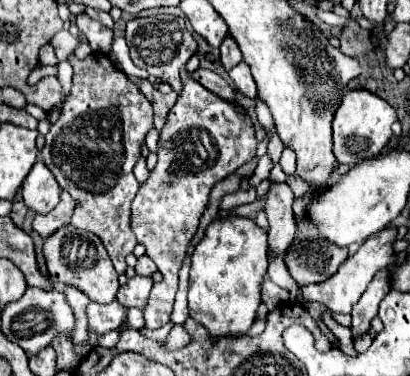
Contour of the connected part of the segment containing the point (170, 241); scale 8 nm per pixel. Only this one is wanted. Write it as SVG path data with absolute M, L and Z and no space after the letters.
M182 69L180 79L184 89L160 133L158 163L132 201L132 231L163 275L162 281L154 283L144 307L148 329L158 329L170 323L178 289L178 269L194 233L198 231L212 187L232 175L238 167L252 161L258 145L250 117L238 115L234 103L204 89L186 69Z

